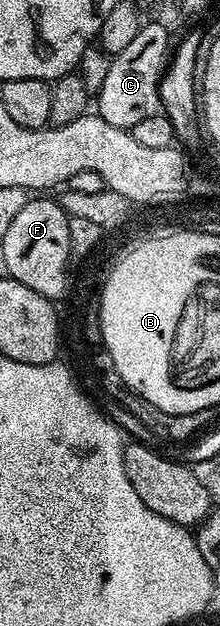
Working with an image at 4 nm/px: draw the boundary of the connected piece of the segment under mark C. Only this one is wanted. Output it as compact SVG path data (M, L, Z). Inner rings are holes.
M143 22L140 33L136 33L124 53L113 56L110 60L108 77L96 96L96 113L108 125L132 129L144 117L159 114L162 98L158 87L162 84L162 72L168 66L168 56L172 51L170 31L162 23Z

